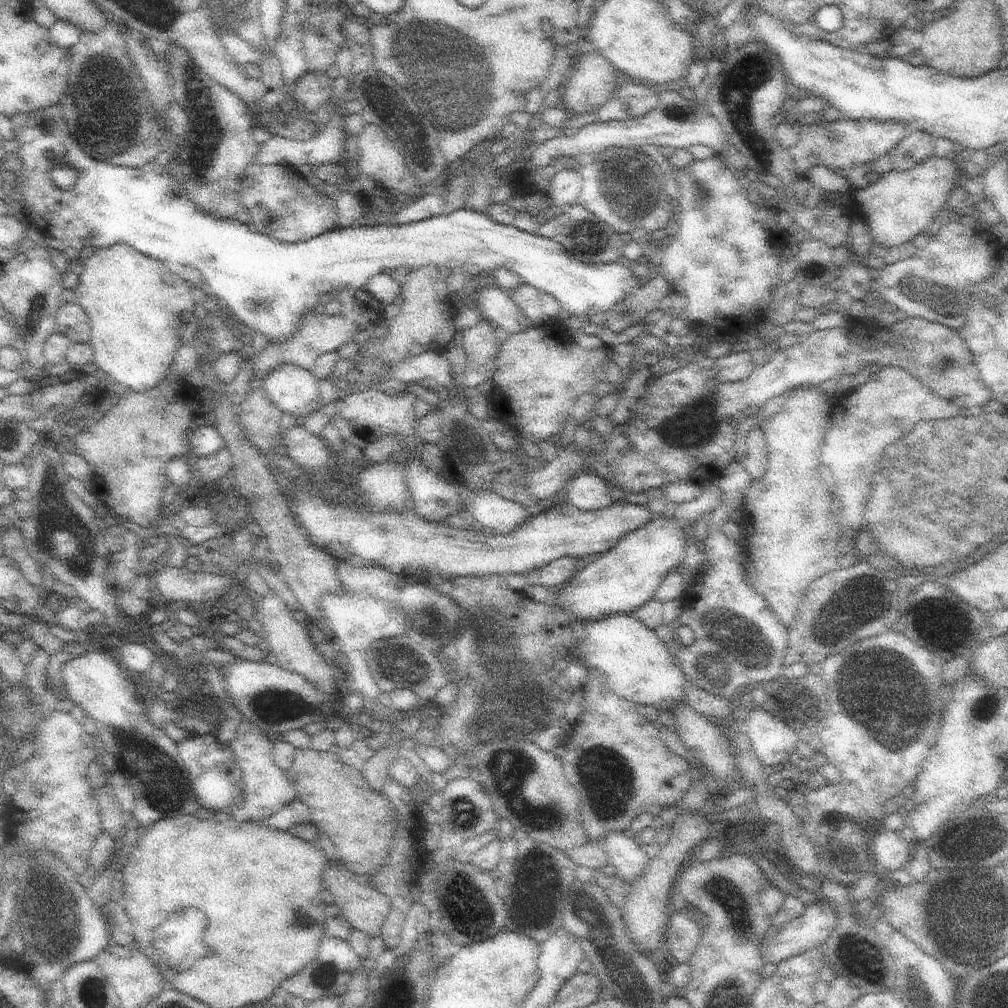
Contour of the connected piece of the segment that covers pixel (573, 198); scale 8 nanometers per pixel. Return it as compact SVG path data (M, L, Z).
M561 170L553 176L551 186L547 190L547 198L553 208L571 208L579 202L583 178L579 170Z

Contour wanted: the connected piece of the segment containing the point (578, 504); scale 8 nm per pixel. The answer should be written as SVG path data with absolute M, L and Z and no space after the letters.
M583 468L569 484L567 484L567 502L583 512L595 512L609 508L615 500L611 498L611 488L603 478L589 474Z

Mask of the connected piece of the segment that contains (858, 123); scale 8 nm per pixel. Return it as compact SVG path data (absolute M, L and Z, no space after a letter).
M839 118L835 122L819 122L813 126L801 126L797 144L789 150L791 158L795 160L795 174L803 176L813 166L825 166L833 170L837 176L847 178L849 170L859 164L875 162L877 158L887 158L895 146L909 136L913 130L905 122L881 122L881 120L851 120Z

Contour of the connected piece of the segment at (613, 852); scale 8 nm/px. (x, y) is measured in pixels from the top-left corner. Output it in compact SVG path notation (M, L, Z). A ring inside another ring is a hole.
M609 832L599 846L609 864L617 868L617 876L633 884L647 868L649 858L637 838L627 838L623 832Z

